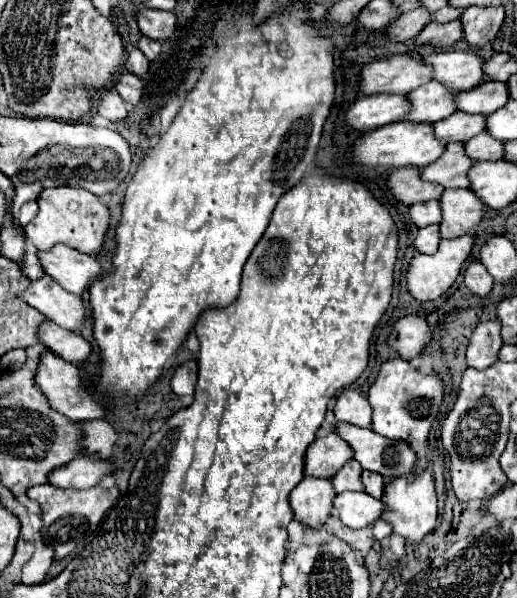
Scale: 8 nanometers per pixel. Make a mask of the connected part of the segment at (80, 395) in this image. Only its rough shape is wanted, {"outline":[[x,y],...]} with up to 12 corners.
{"outline":[[40,353],[36,387],[72,421],[106,409],[84,389],[80,369]]}

